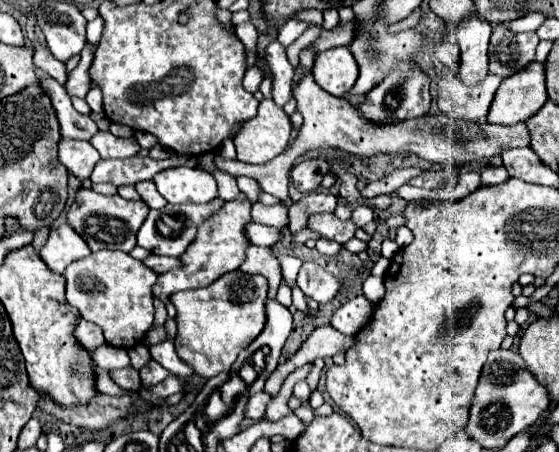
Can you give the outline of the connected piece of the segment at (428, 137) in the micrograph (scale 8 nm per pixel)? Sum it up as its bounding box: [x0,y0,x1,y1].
[215,70,529,200]

